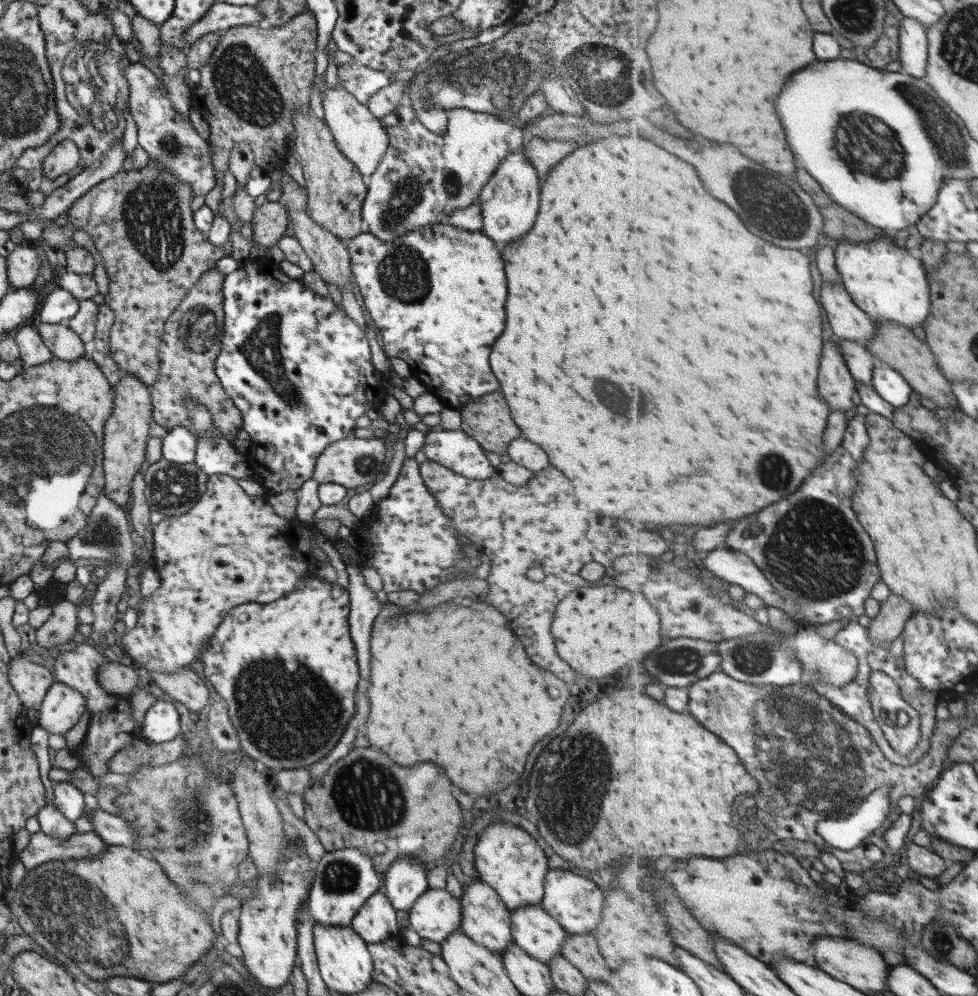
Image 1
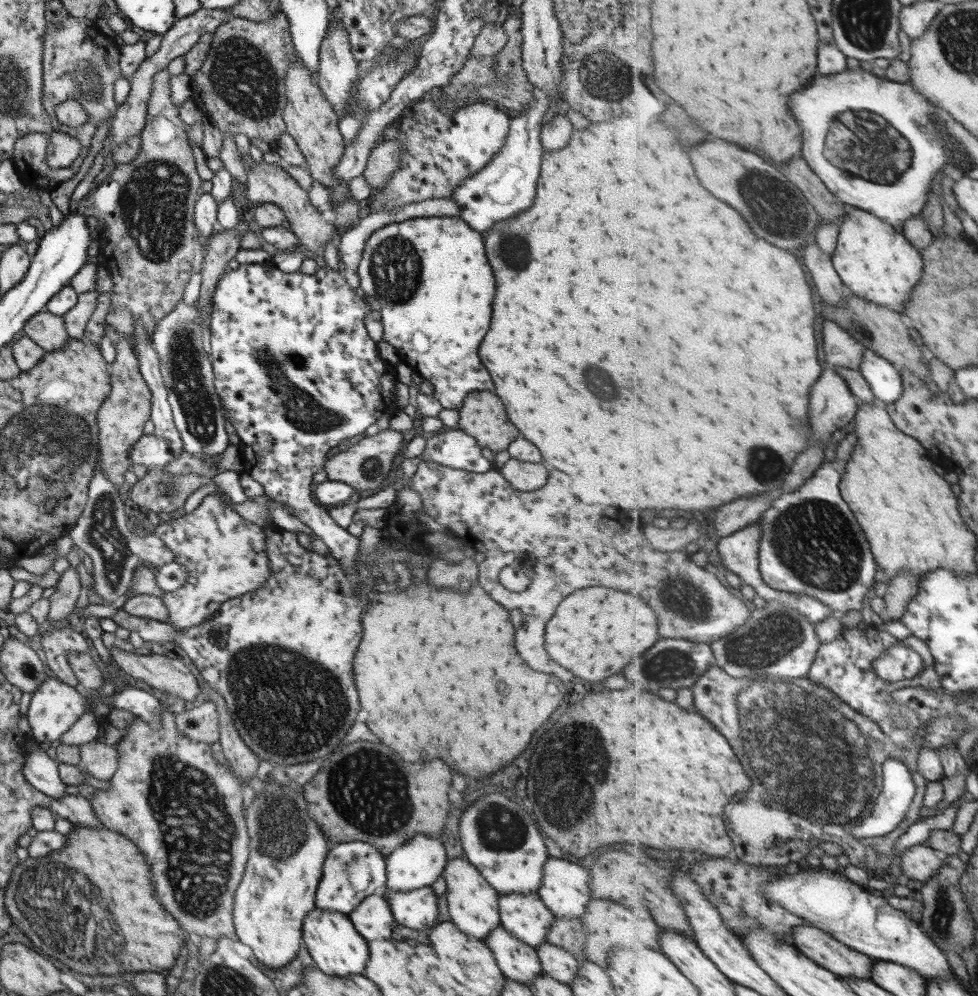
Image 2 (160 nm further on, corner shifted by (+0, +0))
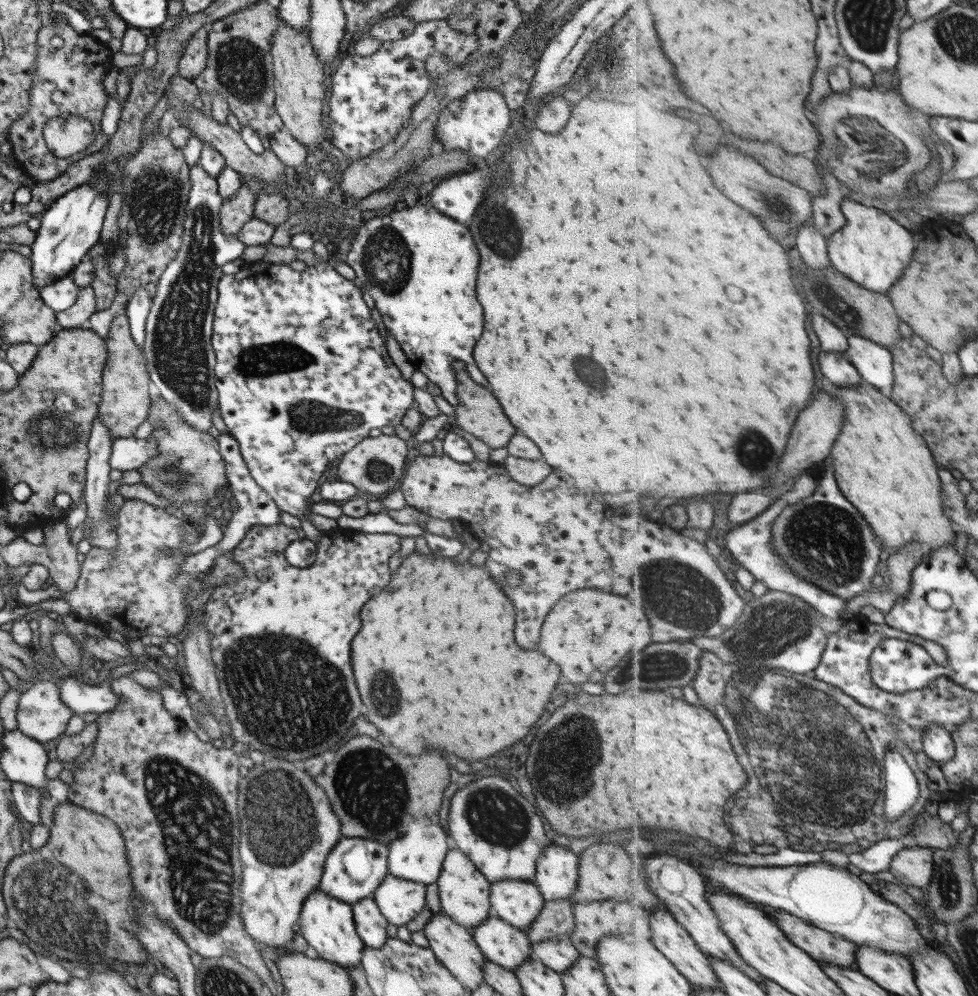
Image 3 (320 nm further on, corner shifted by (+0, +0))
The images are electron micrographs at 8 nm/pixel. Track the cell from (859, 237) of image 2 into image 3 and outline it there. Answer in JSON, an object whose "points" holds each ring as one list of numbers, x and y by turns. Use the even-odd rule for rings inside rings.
{"points":[[846,198,841,204,846,225,828,238,828,253,832,266,847,278,876,293,888,294,913,262,914,231,898,224,887,212]]}

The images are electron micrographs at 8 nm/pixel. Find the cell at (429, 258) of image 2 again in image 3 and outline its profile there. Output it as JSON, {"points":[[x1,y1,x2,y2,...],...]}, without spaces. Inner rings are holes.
{"points":[[421,202,411,208,388,211,384,216,371,217,362,222,345,255,344,263,354,270,370,305,378,310,385,329,394,336,414,370,421,371,436,384,441,396,453,407,457,404,456,378,451,366,453,361,465,362,469,378,487,388,487,380,471,360,471,348,483,328,481,306,477,304,473,292,477,260,477,250,469,232,465,232,465,224,444,216,432,207,423,206]]}

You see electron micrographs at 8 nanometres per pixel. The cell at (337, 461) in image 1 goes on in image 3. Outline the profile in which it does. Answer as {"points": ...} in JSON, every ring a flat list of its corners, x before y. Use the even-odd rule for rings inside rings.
{"points":[[395,434,367,436,341,455,336,464,337,480,348,482,358,491,368,492,372,495,393,491,401,483,403,462,405,462,407,454,405,441]]}

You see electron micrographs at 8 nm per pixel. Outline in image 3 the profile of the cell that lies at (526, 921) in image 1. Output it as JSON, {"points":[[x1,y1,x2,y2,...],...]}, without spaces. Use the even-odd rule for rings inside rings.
{"points":[[506,878,490,883,488,903,492,914,526,932,544,900,535,883]]}

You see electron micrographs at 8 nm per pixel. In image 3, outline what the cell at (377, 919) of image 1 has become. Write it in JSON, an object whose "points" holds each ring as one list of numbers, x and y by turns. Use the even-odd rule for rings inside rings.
{"points":[[372,897,351,903,354,929,365,947,379,948,388,937,385,926,388,922,375,906]]}

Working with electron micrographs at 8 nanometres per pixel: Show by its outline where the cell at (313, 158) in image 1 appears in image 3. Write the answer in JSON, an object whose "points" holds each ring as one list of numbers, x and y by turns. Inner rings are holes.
{"points":[[279,18,278,27,270,36,271,73,275,89,275,113,279,115,283,130,307,148,323,149,328,139,321,124,321,113,325,112,325,76,323,64,310,43,307,33,295,30]]}

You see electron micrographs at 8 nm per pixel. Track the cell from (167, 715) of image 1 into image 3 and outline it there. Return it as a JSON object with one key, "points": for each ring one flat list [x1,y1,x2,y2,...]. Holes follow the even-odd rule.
{"points":[[77,677,61,678,59,698,73,715,83,715,85,712,98,715,111,710,118,701,109,686,88,686,78,681]]}

